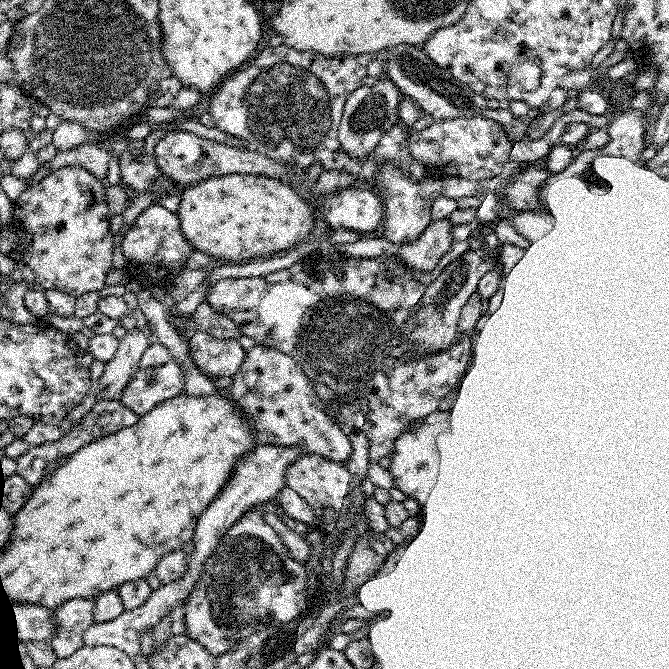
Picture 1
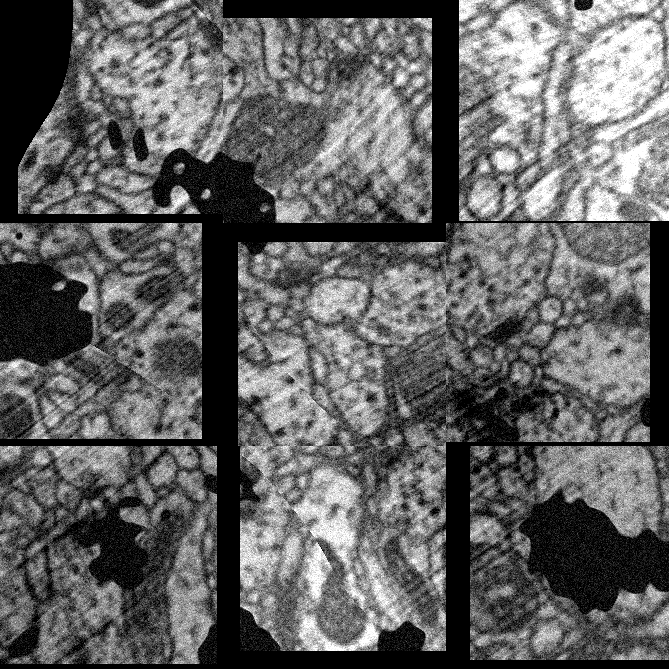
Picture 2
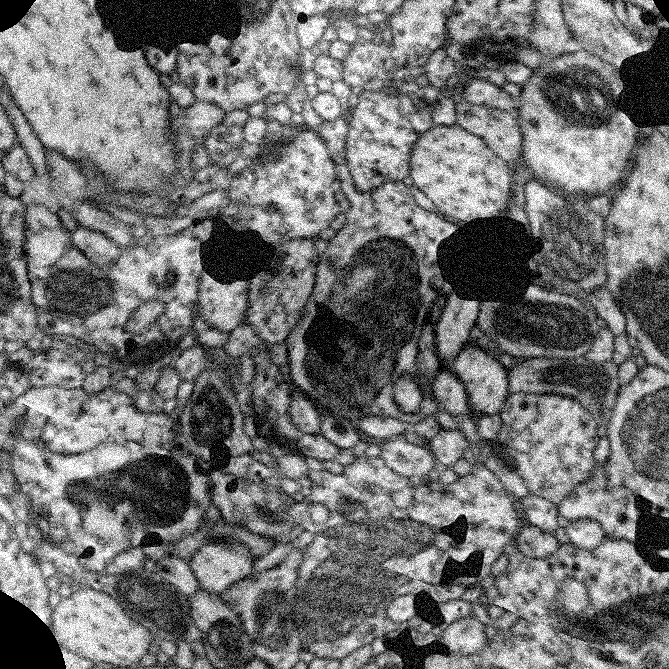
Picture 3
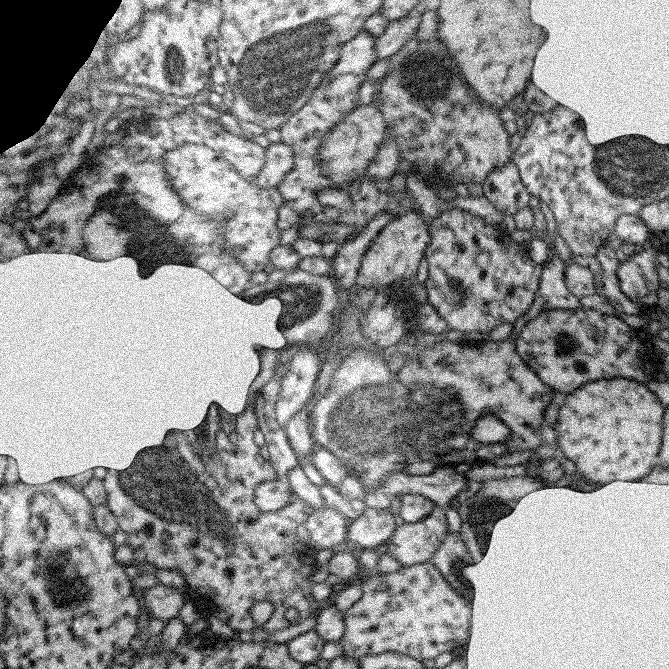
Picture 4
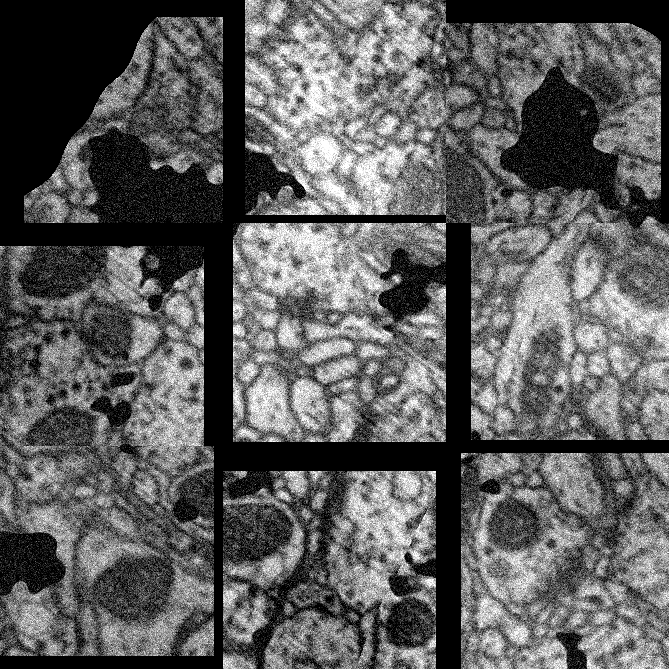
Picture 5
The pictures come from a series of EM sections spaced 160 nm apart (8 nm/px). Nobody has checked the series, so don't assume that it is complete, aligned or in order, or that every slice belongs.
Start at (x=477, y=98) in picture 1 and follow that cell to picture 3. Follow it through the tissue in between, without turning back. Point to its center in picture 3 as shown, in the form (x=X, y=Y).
(x=597, y=384)

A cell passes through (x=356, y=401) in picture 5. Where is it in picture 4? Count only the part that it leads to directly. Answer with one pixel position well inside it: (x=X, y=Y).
(x=442, y=487)

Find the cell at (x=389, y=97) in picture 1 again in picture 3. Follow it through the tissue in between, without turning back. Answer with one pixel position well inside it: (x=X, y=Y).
(x=523, y=318)

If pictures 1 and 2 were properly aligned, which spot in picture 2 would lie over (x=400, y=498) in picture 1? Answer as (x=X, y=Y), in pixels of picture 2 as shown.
(x=263, y=324)

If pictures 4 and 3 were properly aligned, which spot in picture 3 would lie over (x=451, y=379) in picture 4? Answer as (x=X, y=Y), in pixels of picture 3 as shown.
(x=360, y=254)

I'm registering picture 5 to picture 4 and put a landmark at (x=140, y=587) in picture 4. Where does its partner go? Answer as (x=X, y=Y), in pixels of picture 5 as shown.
(x=323, y=148)

